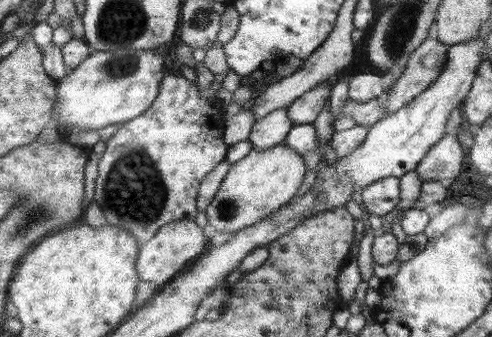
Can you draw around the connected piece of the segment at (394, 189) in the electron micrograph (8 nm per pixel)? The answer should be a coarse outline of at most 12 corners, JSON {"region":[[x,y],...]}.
{"region":[[388,177],[362,188],[366,211],[381,218],[400,202],[399,182]]}

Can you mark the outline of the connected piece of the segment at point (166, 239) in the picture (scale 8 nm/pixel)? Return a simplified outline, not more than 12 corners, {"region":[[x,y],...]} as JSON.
{"region":[[194,220],[165,224],[140,244],[140,281],[166,285],[204,253]]}

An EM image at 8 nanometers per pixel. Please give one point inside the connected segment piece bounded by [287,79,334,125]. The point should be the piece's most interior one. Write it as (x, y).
(304, 110)

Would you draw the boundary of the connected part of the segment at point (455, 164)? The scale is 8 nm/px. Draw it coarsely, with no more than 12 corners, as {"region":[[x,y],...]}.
{"region":[[446,134],[415,170],[422,182],[455,179],[463,150]]}

